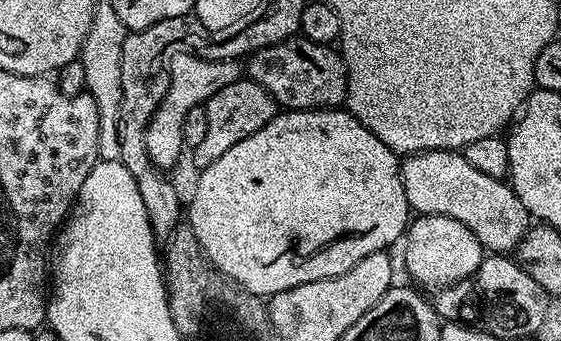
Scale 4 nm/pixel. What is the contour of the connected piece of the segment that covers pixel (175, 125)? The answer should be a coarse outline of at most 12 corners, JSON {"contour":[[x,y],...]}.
{"contour":[[193,50],[168,57],[169,87],[145,126],[145,152],[170,170],[183,121],[242,79],[236,60]]}

